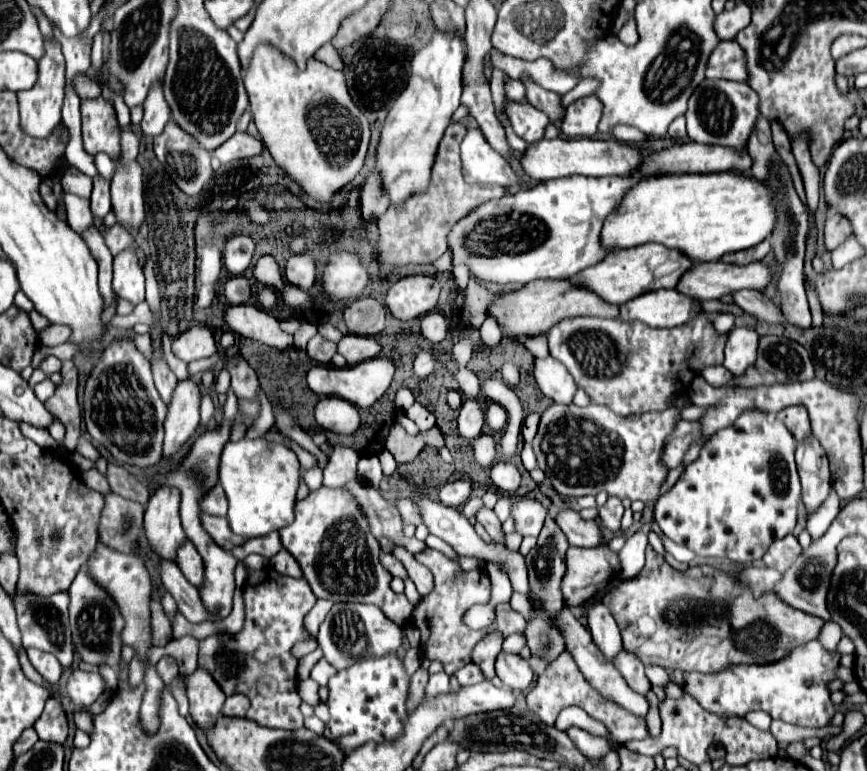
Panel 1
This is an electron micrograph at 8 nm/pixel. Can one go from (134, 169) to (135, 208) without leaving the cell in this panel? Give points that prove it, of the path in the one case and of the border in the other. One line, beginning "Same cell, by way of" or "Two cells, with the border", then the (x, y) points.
Same cell, by way of (136, 189)

